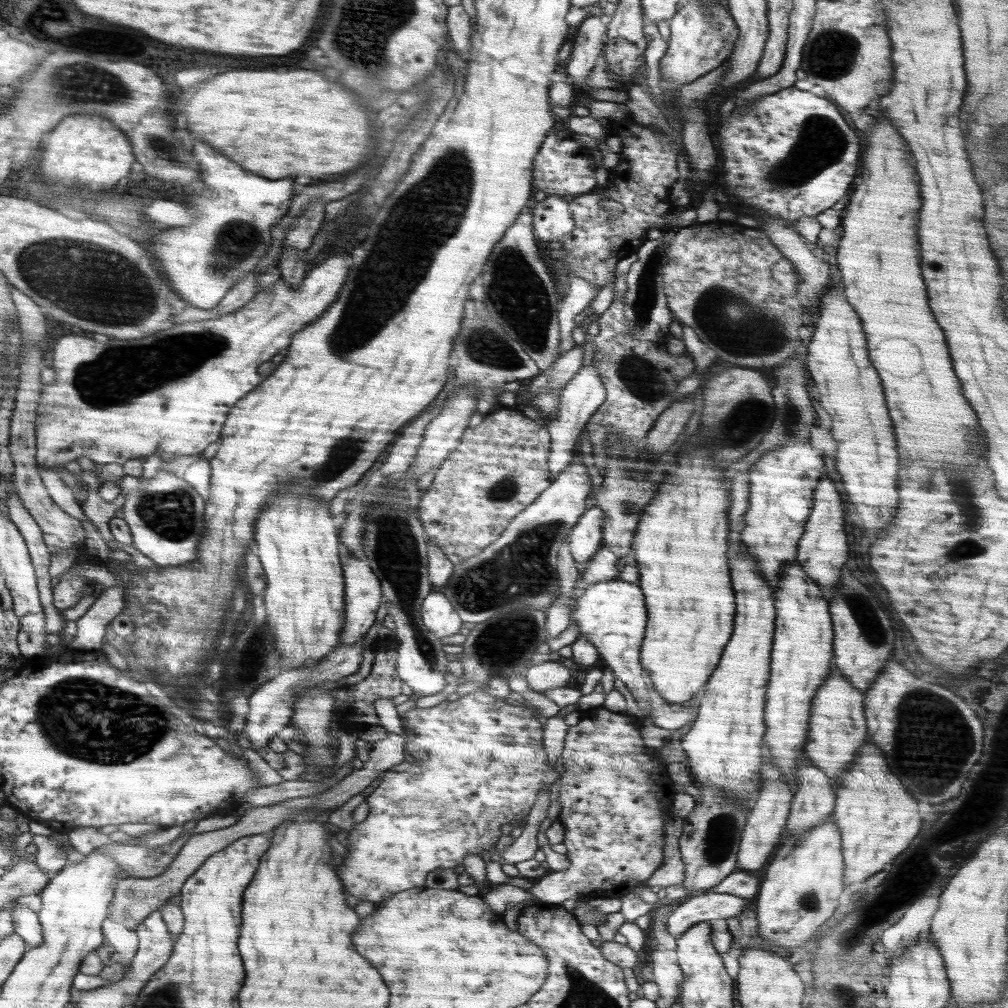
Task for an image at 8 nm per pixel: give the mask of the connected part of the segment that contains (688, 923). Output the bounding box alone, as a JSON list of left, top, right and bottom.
[666,891,748,939]

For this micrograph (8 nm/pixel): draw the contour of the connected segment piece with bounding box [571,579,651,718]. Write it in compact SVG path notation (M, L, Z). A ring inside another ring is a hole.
M604 580L588 586L584 594L576 600L576 610L571 612L571 621L576 621L580 636L584 635L599 652L605 666L612 668L614 677L622 680L624 686L635 697L636 704L644 713L644 718L650 718L650 698L648 686L642 678L640 664L640 644L644 639L646 628L646 606L642 590L624 580Z

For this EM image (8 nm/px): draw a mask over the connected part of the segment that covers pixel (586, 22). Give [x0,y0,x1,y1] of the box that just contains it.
[565,16,611,87]

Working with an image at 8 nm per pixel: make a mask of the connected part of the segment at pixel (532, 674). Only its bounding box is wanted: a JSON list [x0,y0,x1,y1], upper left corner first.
[524,661,572,693]

